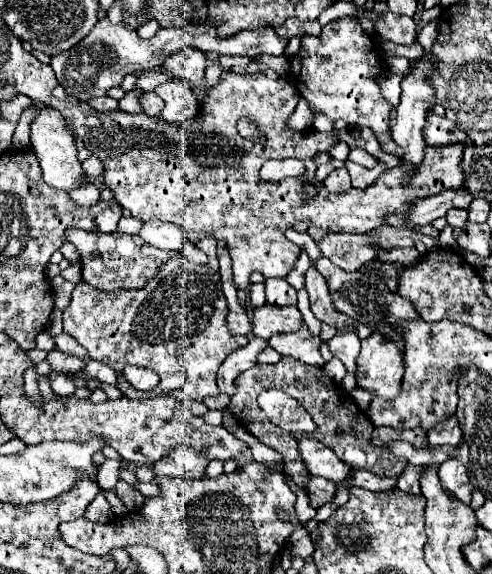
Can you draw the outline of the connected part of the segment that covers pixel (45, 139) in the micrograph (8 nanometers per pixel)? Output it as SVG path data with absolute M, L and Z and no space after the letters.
M29 106L29 110L37 110L31 122L31 150L37 154L37 160L43 170L43 180L59 190L71 190L75 188L83 178L85 172L81 170L81 164L77 160L77 148L75 148L75 136L65 128L63 116L53 108L37 108Z

